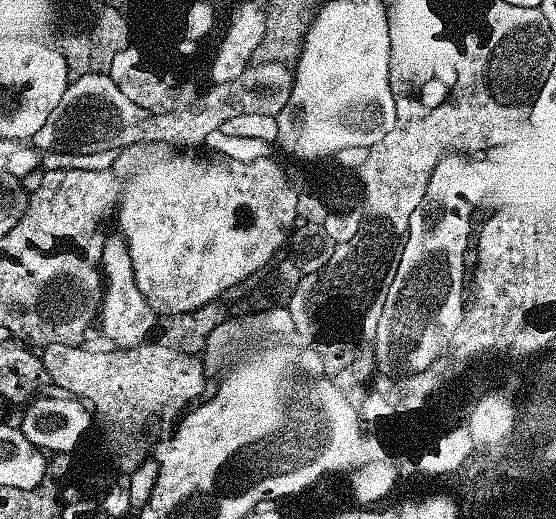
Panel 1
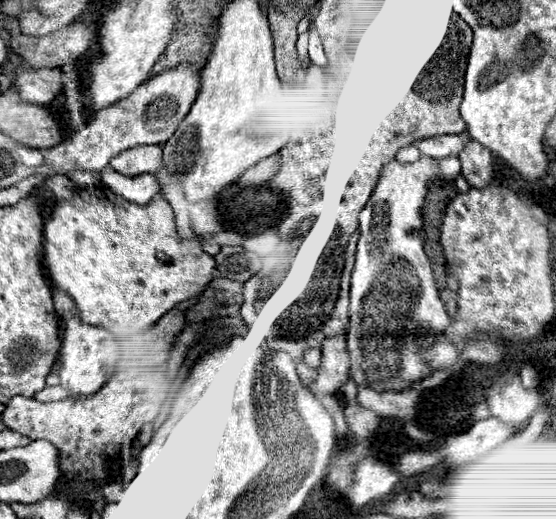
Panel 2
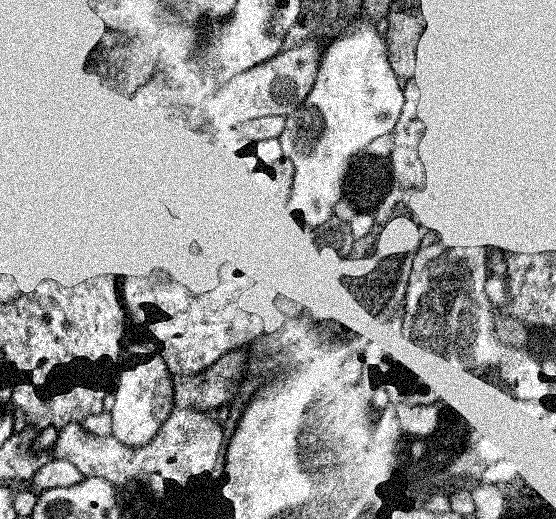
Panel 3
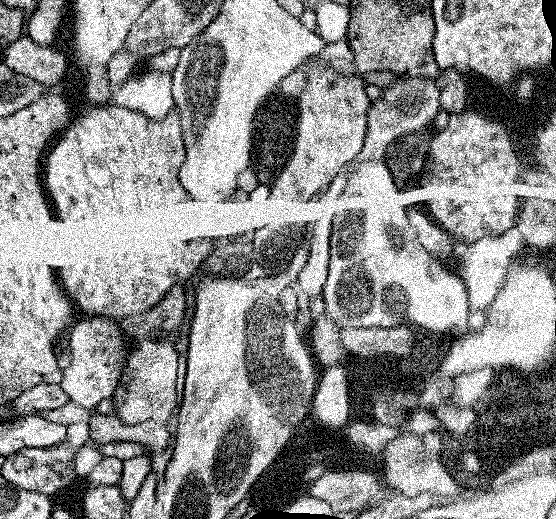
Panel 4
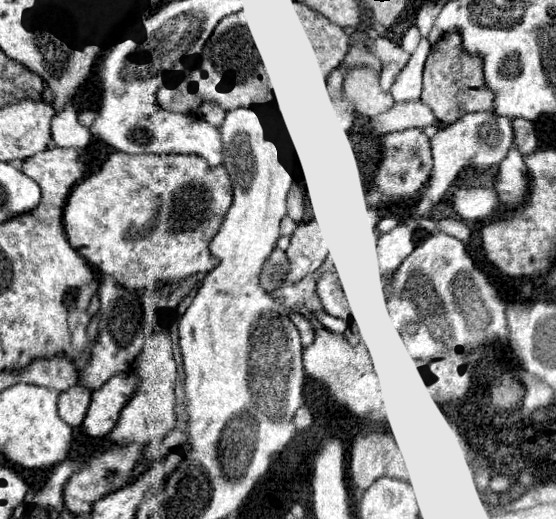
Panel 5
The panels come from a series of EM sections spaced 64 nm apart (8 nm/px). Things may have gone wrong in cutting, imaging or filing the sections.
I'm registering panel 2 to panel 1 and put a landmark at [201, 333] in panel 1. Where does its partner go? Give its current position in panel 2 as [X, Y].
[161, 348]

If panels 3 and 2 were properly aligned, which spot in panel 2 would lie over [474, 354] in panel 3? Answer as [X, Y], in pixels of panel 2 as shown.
[437, 365]

